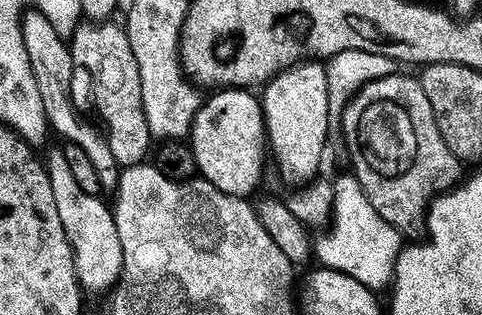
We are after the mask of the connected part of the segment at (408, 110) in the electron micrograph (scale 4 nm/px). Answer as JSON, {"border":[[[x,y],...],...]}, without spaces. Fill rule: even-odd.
{"border":[[[399,71],[385,78],[374,79],[357,91],[345,108],[342,128],[344,145],[352,160],[351,172],[358,179],[366,199],[370,199],[374,211],[378,211],[378,215],[382,215],[390,227],[394,227],[405,238],[416,239],[425,232],[428,206],[461,180],[462,162],[452,154],[450,147],[446,147],[446,139],[442,139],[442,131],[438,131],[434,111],[430,108],[430,99],[426,99],[426,91],[422,91],[419,80],[415,76],[403,75]]]}

